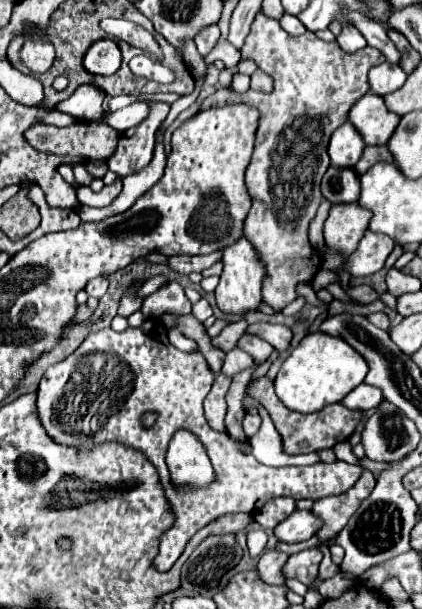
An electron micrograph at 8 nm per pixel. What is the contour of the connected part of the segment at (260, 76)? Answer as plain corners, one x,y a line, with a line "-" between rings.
256,71
256,73
252,75
250,89
254,89
254,91
264,91
264,93
272,93
272,79
270,79
268,75
264,75
262,71

